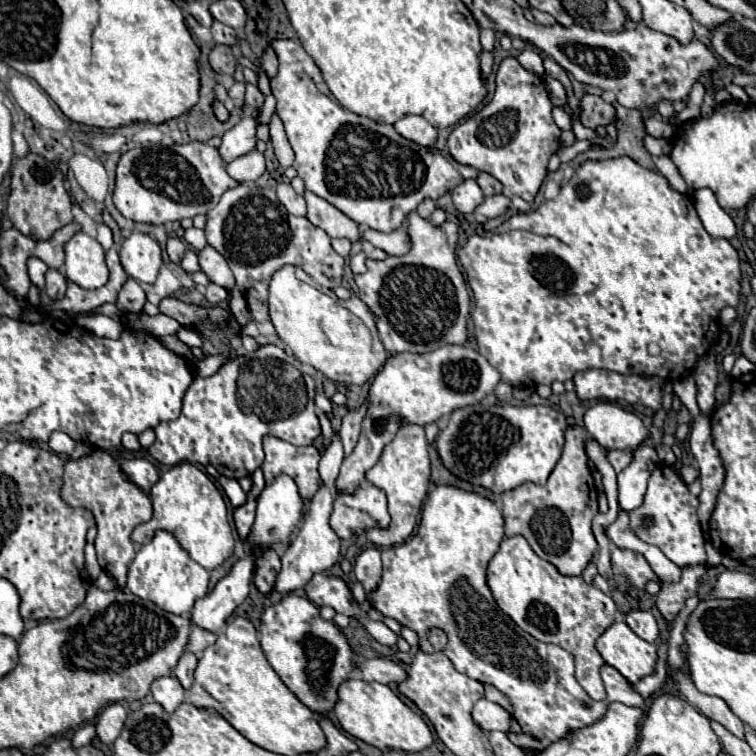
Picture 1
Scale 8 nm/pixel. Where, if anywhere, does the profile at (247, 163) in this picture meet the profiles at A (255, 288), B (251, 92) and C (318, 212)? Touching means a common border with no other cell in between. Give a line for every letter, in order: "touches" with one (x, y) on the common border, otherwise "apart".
A: touches (248, 182)
B: apart
C: apart

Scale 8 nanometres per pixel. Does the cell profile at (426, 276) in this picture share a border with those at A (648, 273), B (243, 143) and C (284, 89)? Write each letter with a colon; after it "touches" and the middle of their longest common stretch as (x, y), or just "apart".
A: touches (467, 285)
B: apart
C: touches (406, 214)

